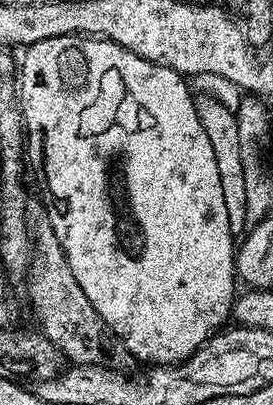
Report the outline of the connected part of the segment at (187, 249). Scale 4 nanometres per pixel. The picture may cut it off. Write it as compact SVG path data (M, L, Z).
M88 35L45 39L25 48L23 55L26 56L20 59L20 98L22 119L26 122L26 146L30 149L42 147L42 179L46 182L47 193L51 195L46 216L50 218L62 252L66 254L72 277L80 281L80 289L84 289L84 297L92 301L92 309L100 313L102 320L112 328L135 360L147 359L145 362L150 365L184 362L231 322L236 298L236 235L229 231L216 156L204 125L197 116L195 96L190 95L190 87L186 84L189 82L179 71L148 61L113 43L111 39Z

